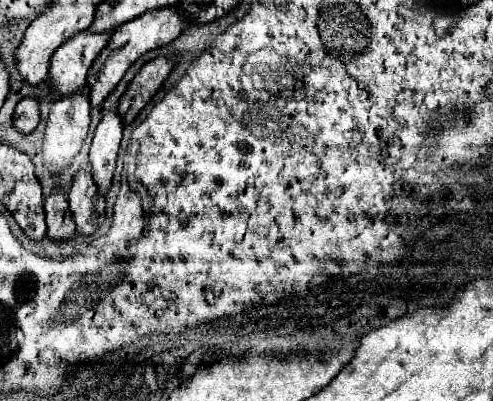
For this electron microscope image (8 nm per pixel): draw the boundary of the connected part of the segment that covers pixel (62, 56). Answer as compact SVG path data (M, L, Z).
M87 30L69 38L65 46L61 46L51 58L47 78L51 94L63 98L79 92L85 86L89 66L93 64L107 40L109 32L91 34Z

